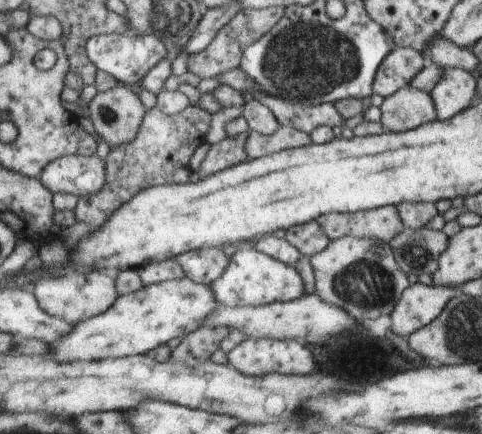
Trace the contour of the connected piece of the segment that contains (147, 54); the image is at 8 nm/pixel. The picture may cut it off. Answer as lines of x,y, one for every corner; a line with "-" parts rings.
130,24
128,26
126,33
107,33
93,36
86,43
86,48
90,60
97,64
98,69
113,75
120,83
133,84
142,80
151,68
166,59
166,45
156,33
149,32
145,35
138,35
132,33
133,28
130,28

